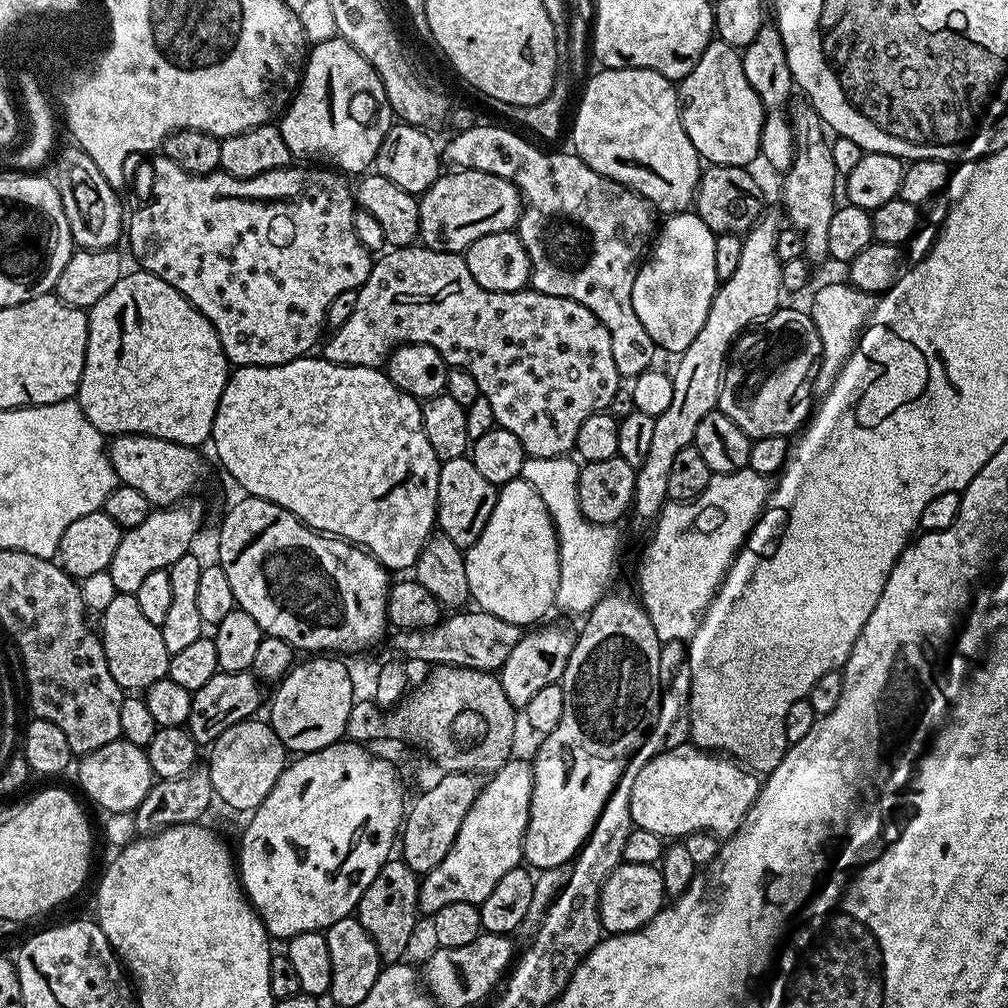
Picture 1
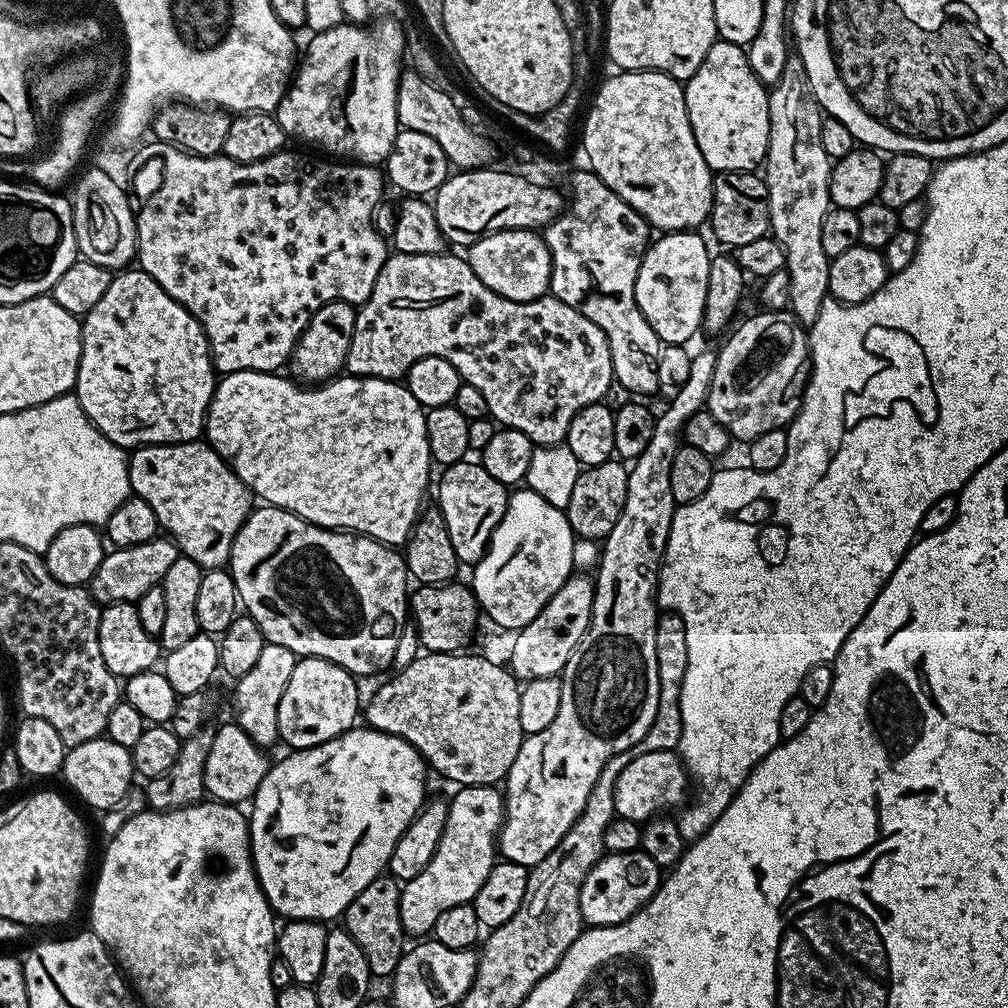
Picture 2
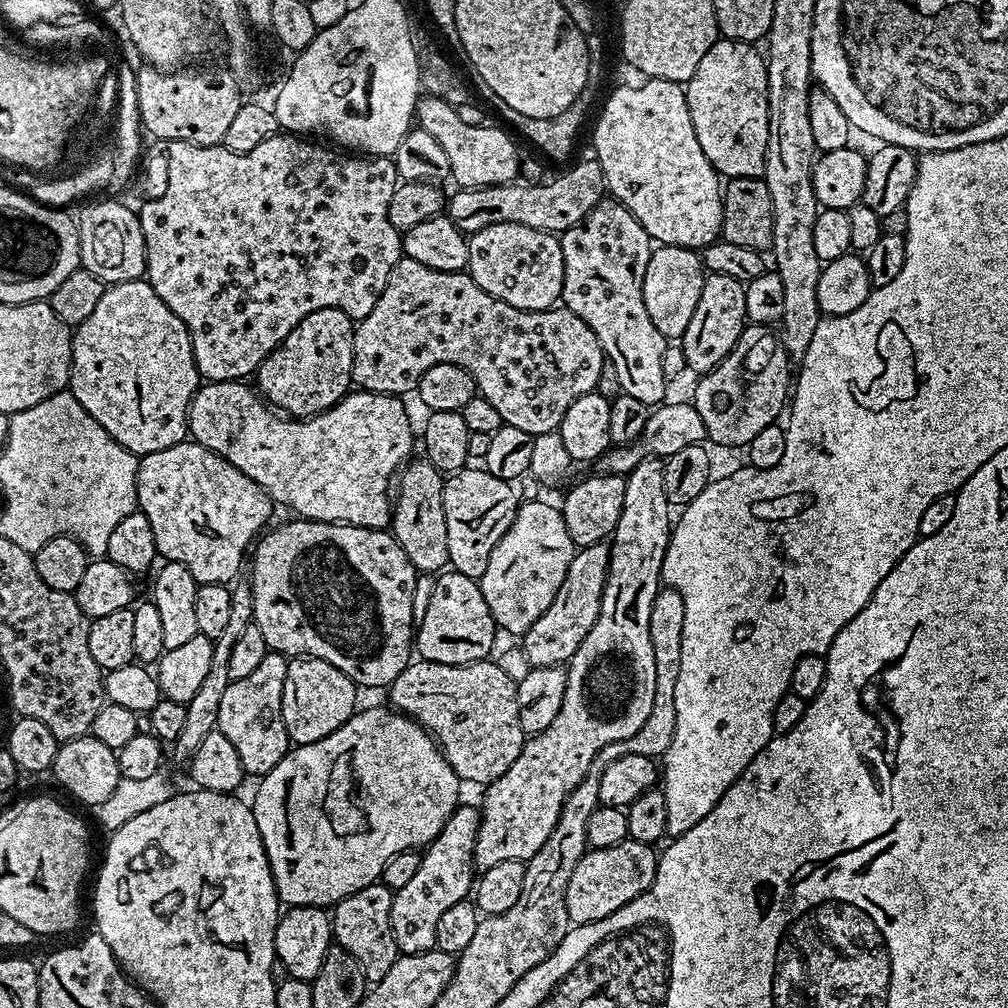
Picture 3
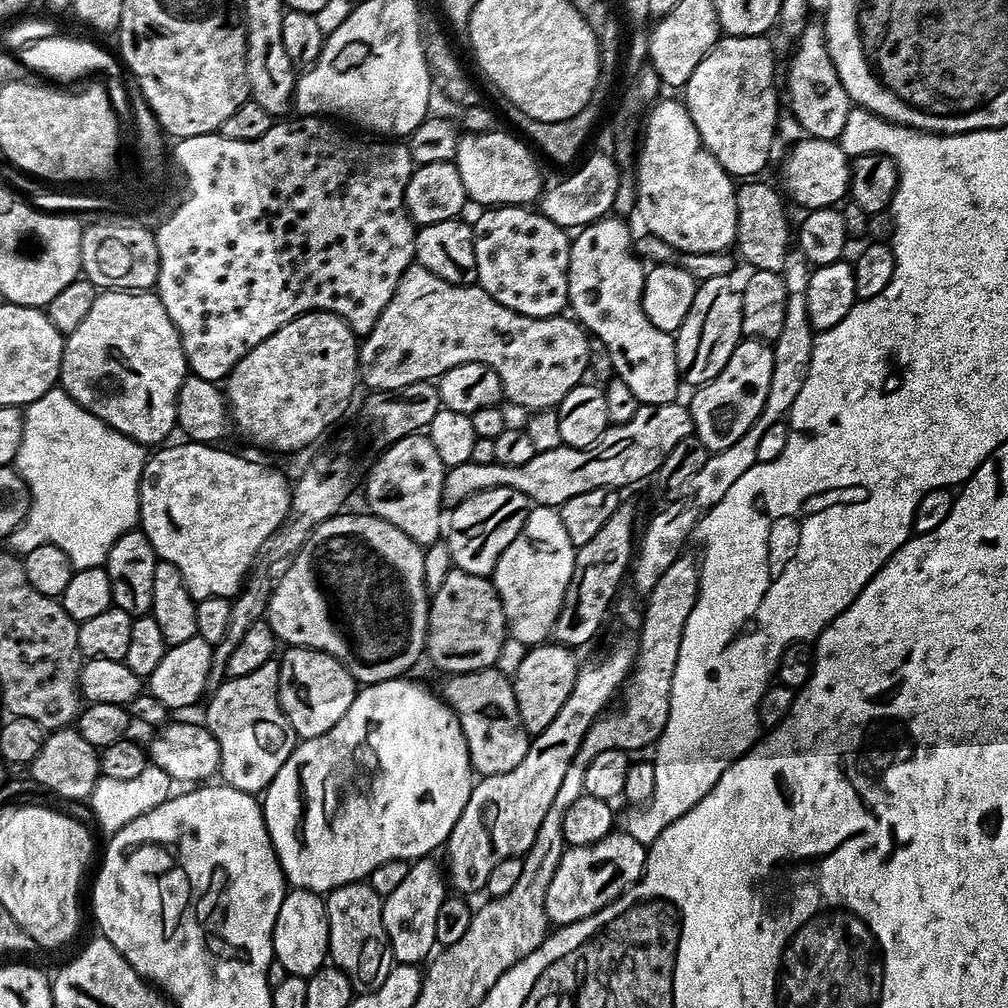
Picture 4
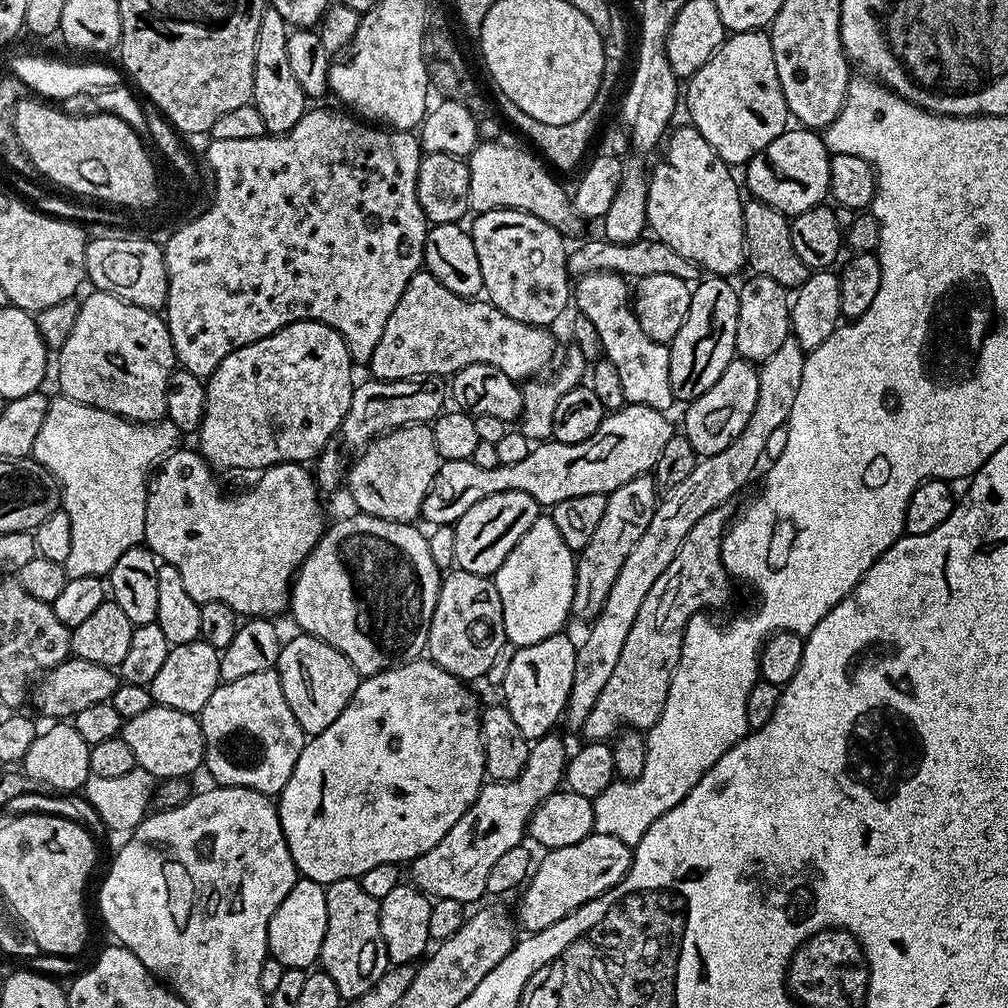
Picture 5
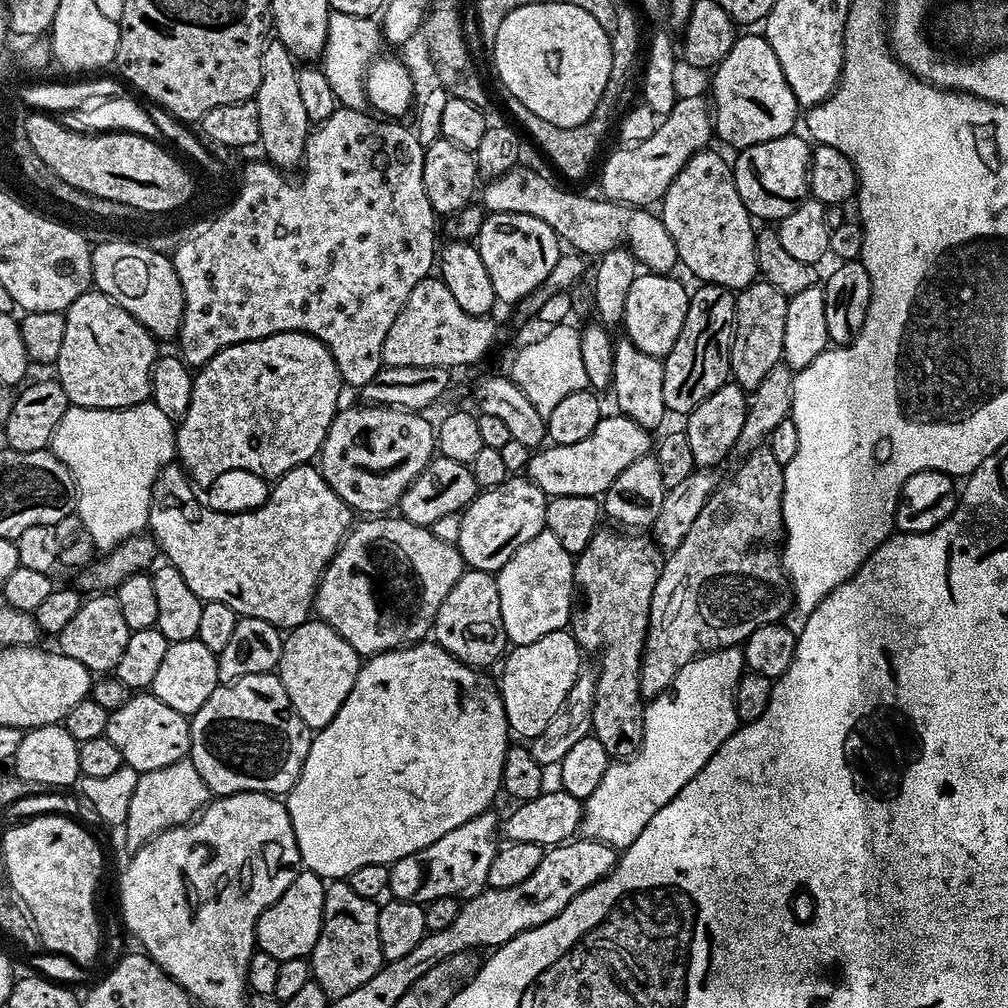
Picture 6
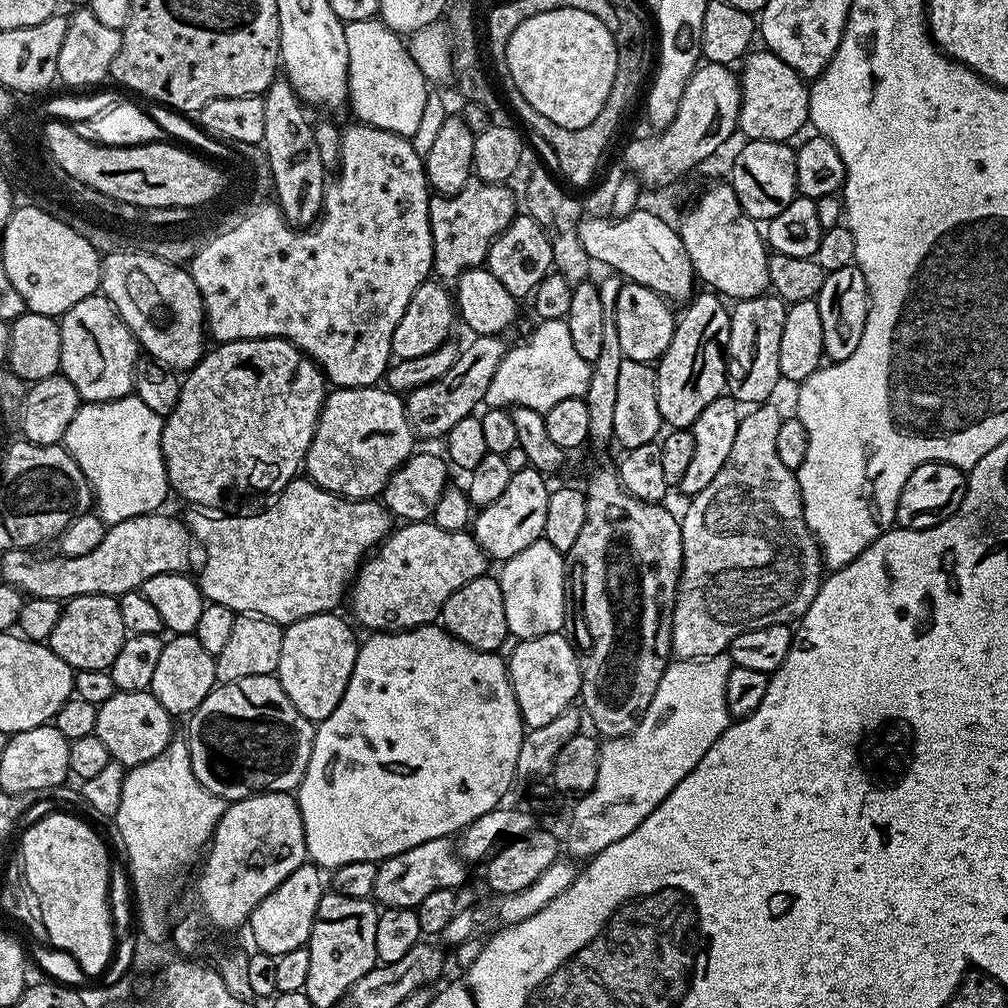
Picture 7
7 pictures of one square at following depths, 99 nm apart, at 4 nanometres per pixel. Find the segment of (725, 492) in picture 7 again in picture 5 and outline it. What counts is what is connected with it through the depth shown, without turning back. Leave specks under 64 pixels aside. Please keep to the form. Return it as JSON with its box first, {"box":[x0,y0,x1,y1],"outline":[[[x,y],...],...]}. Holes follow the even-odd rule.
{"box":[582,506,733,742],"outline":[[[721,506],[702,514],[694,522],[694,530],[686,534],[686,542],[678,550],[674,562],[666,566],[662,578],[654,582],[630,634],[626,634],[626,646],[618,654],[614,674],[606,681],[590,718],[582,729],[583,739],[588,742],[608,742],[621,730],[647,730],[653,728],[666,706],[670,694],[670,682],[680,661],[684,631],[692,616],[699,616],[704,608],[720,608],[732,596],[733,577],[724,568],[720,556],[720,542],[730,523],[729,509]]]}

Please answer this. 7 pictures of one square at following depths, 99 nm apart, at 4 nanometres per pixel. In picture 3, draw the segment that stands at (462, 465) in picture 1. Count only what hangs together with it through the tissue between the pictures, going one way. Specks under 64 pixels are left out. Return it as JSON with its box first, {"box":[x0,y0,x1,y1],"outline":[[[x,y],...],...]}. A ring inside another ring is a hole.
{"box":[444,466,518,581],"outline":[[[465,466],[460,469],[458,472],[451,473],[445,479],[444,482],[444,513],[446,514],[446,542],[448,543],[448,562],[453,572],[461,572],[462,574],[466,574],[470,577],[471,580],[479,581],[480,576],[482,574],[486,574],[486,562],[490,558],[490,554],[494,550],[494,546],[498,546],[498,542],[502,539],[503,536],[507,534],[510,530],[510,526],[514,522],[514,518],[516,517],[516,510],[518,507],[518,499],[516,500],[516,492],[511,483],[507,480],[503,480],[502,478],[494,478],[494,474],[490,474],[489,472],[485,472],[483,467],[480,466]]]}

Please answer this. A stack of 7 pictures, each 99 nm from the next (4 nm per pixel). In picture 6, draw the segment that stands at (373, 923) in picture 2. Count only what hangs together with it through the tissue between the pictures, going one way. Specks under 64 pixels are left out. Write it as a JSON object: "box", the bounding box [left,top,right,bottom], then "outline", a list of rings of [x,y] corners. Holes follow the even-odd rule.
{"box":[310,879,385,1000],"outline":[[[347,879],[333,880],[325,887],[322,930],[310,957],[310,976],[329,1000],[337,1000],[350,994],[350,990],[358,990],[358,986],[370,982],[385,963],[378,942],[379,913],[377,901],[362,898],[362,894],[350,890]]]}

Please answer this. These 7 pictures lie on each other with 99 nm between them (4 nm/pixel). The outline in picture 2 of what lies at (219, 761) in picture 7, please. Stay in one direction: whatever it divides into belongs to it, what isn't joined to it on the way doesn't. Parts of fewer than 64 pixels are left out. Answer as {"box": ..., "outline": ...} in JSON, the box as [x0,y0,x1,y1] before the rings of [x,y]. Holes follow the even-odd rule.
{"box":[232,643,298,746],"outline":[[[265,643],[262,654],[258,654],[258,662],[254,662],[254,670],[235,681],[236,693],[232,696],[232,704],[236,707],[234,723],[249,736],[257,746],[272,744],[278,740],[278,702],[286,690],[286,682],[290,682],[290,674],[294,674],[294,666],[298,657],[286,646]]]}

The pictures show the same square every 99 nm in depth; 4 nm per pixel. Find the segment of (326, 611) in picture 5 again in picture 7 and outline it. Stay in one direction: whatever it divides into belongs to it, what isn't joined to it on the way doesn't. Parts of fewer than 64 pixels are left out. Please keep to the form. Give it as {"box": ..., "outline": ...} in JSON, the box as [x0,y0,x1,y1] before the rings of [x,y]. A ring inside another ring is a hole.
{"box":[350,522,490,633],"outline":[[[408,522],[400,527],[389,532],[380,541],[374,554],[361,563],[350,588],[350,604],[352,600],[352,612],[357,620],[355,623],[360,623],[364,628],[372,628],[368,630],[373,633],[399,632],[433,623],[443,610],[446,598],[450,598],[454,590],[462,590],[466,582],[489,571],[490,557],[478,546],[471,531],[447,532],[431,522]]]}

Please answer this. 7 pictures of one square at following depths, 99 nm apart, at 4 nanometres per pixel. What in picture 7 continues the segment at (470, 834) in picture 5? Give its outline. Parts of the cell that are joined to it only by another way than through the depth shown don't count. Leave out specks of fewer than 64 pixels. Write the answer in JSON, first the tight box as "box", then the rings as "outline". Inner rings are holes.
{"box":[372,838,466,909],"outline":[[[434,838],[430,842],[422,842],[418,846],[406,850],[402,854],[394,854],[388,860],[379,861],[372,896],[375,903],[384,908],[416,909],[422,902],[422,898],[427,898],[433,890],[459,889],[459,884],[464,880],[464,871],[466,871],[466,865],[460,858],[457,845],[448,838]]]}

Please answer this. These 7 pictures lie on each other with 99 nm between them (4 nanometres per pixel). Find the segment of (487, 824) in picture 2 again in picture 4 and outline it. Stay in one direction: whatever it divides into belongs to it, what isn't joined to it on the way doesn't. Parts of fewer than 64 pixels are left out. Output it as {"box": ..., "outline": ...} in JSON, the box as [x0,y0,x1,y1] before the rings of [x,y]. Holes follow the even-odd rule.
{"box":[382,858,446,966],"outline":[[[421,858],[409,863],[404,881],[389,896],[383,897],[382,926],[386,926],[388,945],[395,963],[420,966],[433,955],[437,947],[434,934],[436,915],[445,895],[446,876],[441,865],[439,868],[432,858]]]}

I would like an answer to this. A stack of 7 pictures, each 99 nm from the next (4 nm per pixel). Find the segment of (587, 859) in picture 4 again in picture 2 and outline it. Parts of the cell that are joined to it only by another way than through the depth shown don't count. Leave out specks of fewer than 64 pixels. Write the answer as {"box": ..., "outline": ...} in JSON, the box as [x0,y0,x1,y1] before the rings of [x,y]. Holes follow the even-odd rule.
{"box":[580,850,662,928],"outline":[[[643,850],[601,856],[580,887],[580,909],[585,925],[605,928],[630,918],[659,890],[661,879],[662,869]]]}

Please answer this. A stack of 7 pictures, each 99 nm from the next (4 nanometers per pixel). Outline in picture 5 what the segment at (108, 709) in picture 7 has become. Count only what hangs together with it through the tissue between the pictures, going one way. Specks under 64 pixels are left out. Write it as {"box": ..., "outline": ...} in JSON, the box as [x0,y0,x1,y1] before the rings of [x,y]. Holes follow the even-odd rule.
{"box":[120,703,204,781],"outline":[[[153,703],[142,714],[125,720],[120,737],[130,746],[137,768],[146,770],[157,781],[188,778],[191,772],[201,771],[204,762],[204,739],[200,721],[191,712],[174,710],[170,706]]]}

